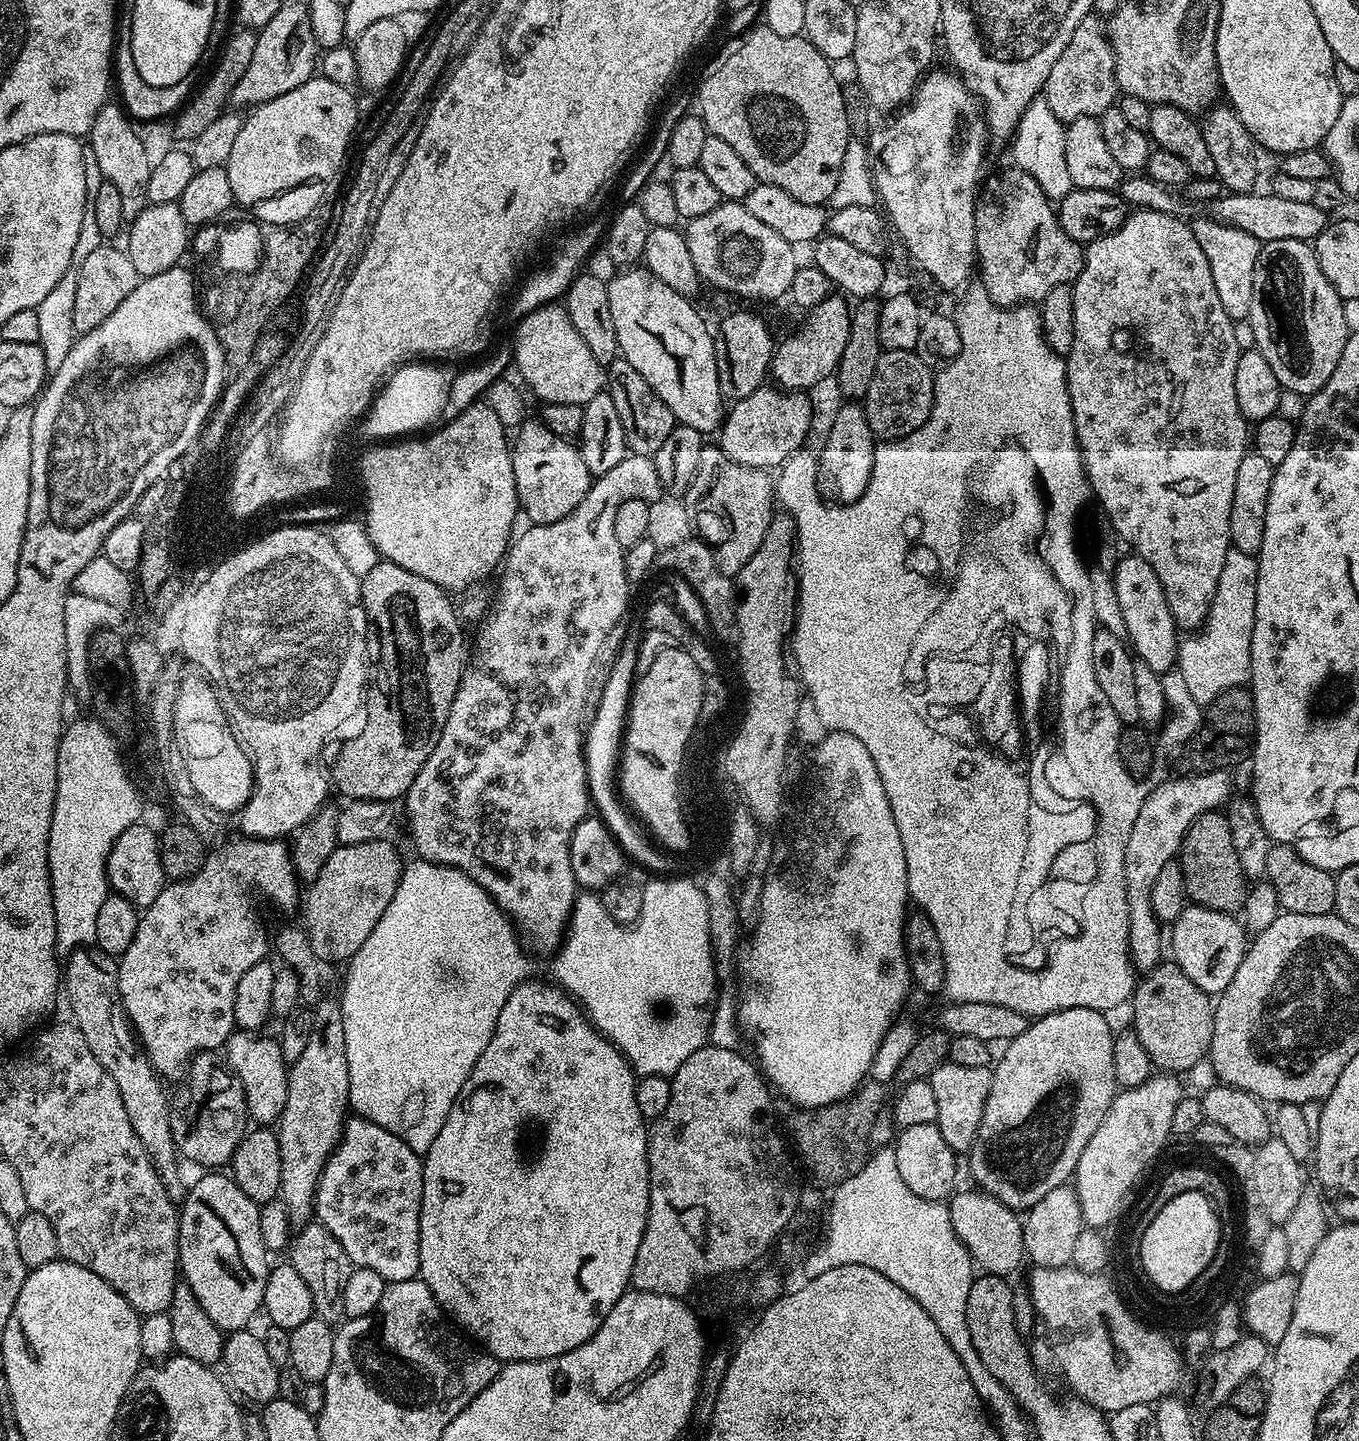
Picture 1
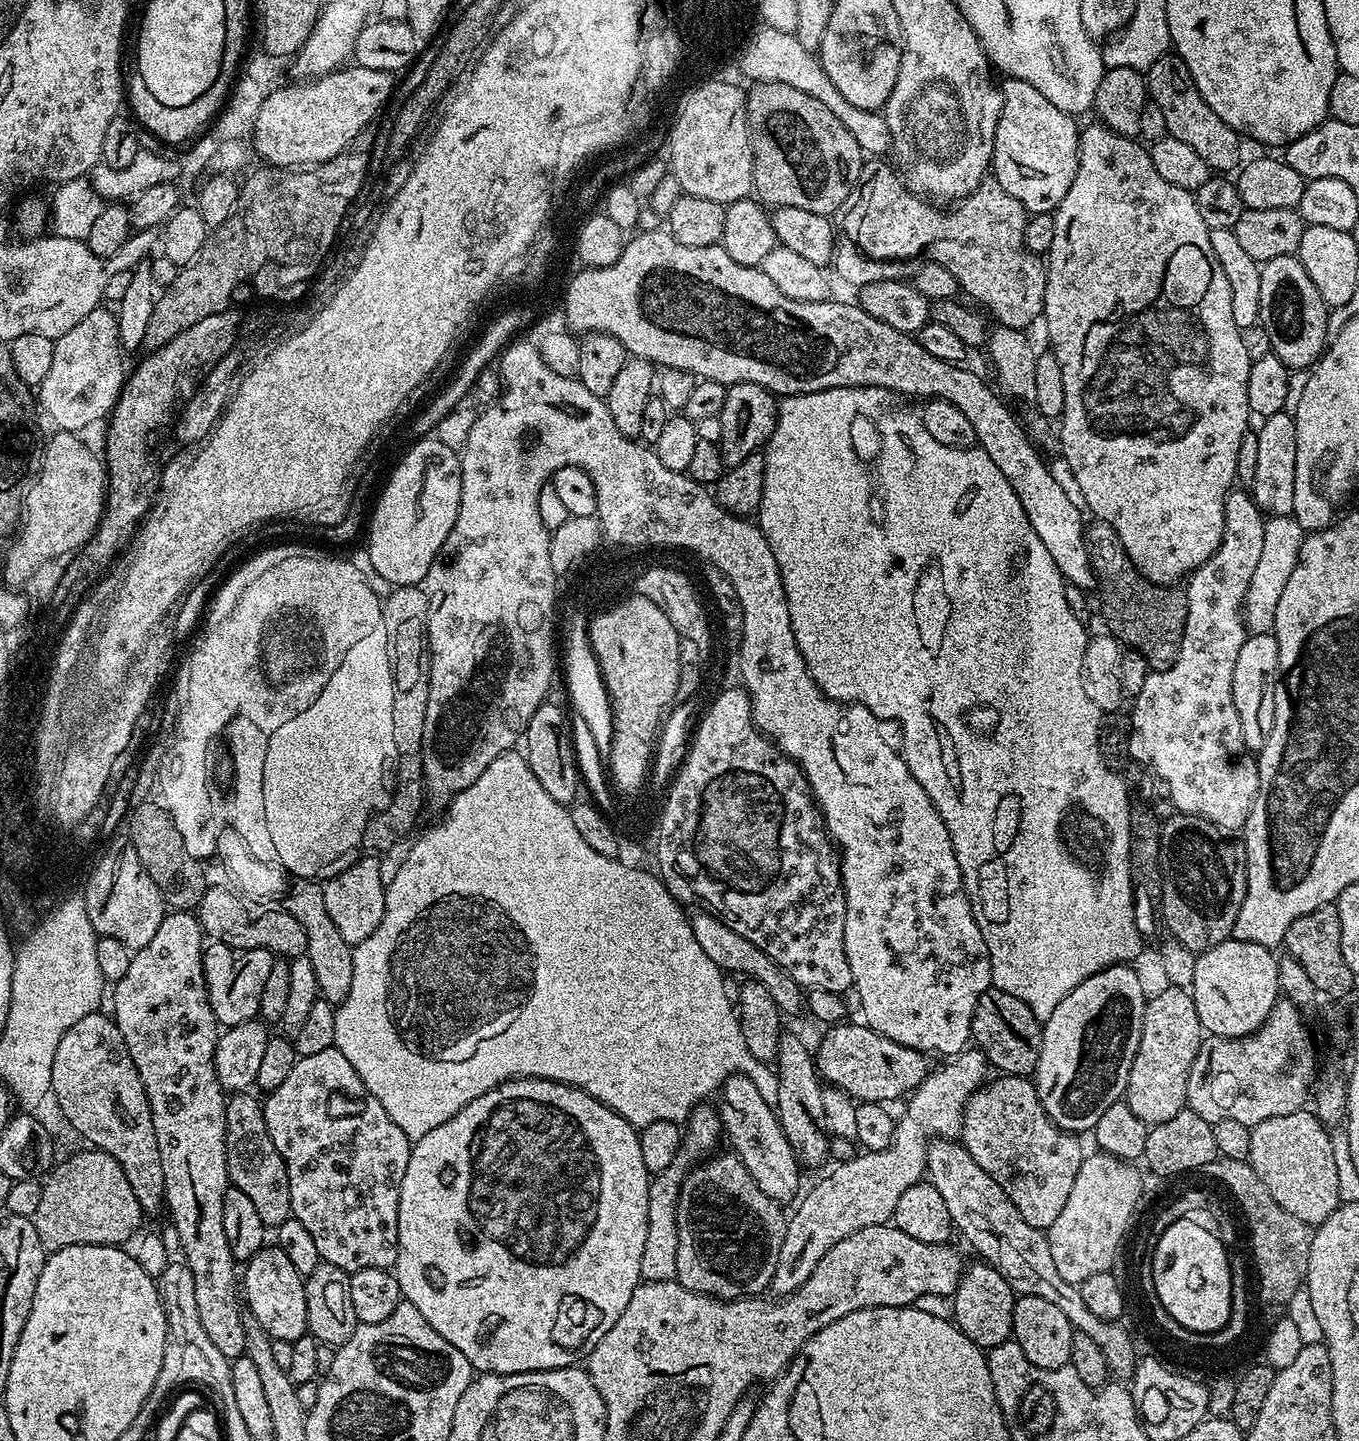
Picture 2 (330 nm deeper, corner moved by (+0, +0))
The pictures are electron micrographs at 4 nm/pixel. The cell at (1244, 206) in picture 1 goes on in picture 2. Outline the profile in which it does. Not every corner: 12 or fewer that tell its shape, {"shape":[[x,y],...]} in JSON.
{"shape":[[1005,79],[991,175],[1025,212],[1055,213],[1080,128]]}

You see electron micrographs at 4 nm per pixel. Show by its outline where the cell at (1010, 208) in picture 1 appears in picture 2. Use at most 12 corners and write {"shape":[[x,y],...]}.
{"shape":[[865,159],[837,274],[907,281],[925,262],[997,325],[1044,314],[1029,213],[995,178],[939,212]]}

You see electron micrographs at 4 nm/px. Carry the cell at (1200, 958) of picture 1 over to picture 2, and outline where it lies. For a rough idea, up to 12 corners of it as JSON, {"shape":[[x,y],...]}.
{"shape":[[1273,949],[1199,953],[1190,991],[1208,1036],[1250,1036],[1282,996]]}

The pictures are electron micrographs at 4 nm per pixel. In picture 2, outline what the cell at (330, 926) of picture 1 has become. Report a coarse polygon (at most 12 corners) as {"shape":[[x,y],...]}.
{"shape":[[209,886],[198,919],[209,941],[280,958],[307,953],[289,912],[252,920],[226,889]]}

